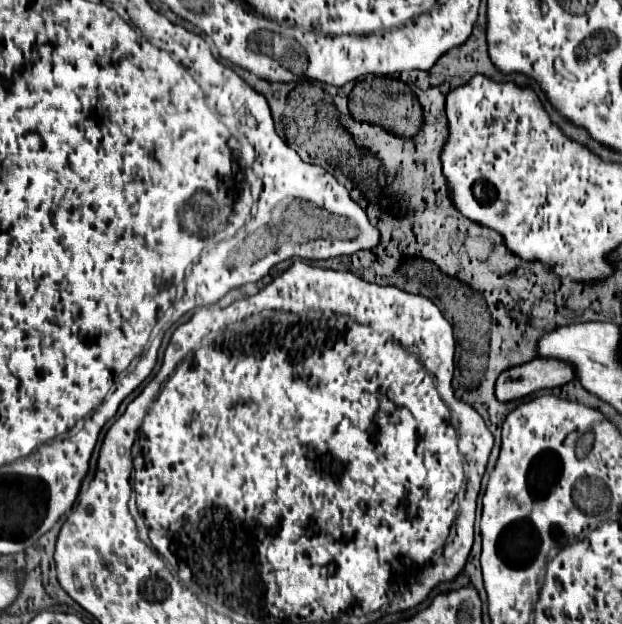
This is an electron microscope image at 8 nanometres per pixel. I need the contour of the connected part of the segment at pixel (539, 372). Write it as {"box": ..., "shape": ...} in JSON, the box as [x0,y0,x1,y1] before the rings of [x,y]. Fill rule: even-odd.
{"box":[496,358,574,402],"shape":[[[536,358],[516,368],[504,370],[496,380],[496,398],[500,402],[520,400],[540,390],[564,386],[572,378],[574,372],[566,362]]]}

